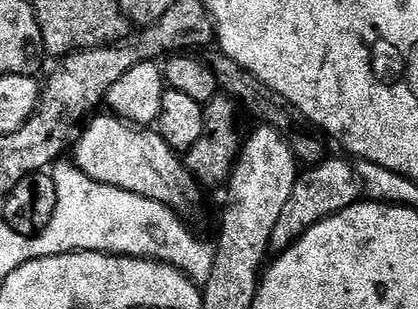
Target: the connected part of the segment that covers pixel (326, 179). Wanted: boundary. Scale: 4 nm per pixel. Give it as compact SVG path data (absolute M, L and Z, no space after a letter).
M328 156L317 166L305 169L297 177L294 192L290 192L290 200L286 200L286 204L282 208L282 216L278 216L278 224L274 224L271 244L273 251L279 252L288 249L314 224L318 224L338 212L350 208L355 202L361 201L360 176L357 167L352 167L353 163L348 162Z

